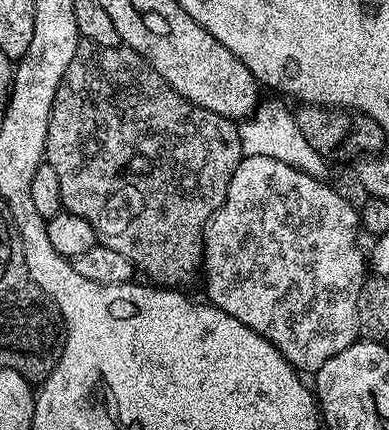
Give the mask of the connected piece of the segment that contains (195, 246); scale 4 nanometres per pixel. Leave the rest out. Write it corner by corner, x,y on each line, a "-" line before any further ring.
89,43
79,44
76,55
72,55
72,63
68,63
68,71
64,71
64,79
60,79
60,87
56,87
56,99
52,99
52,115
48,119
45,164
56,167
63,210
72,215
80,215
80,219
88,219
88,223
92,223
92,231
98,237
99,245
112,247
112,251
120,251
124,259
134,264
135,270
142,272
143,269
151,277
147,278
159,286
186,287
182,285
188,284
197,273
199,276
203,268
202,236
206,234
206,224
209,223
210,216
224,203
228,183
243,156
235,122
228,117
216,115
216,111
196,107
196,103
184,99
184,95
176,92
136,50
123,44
103,49

